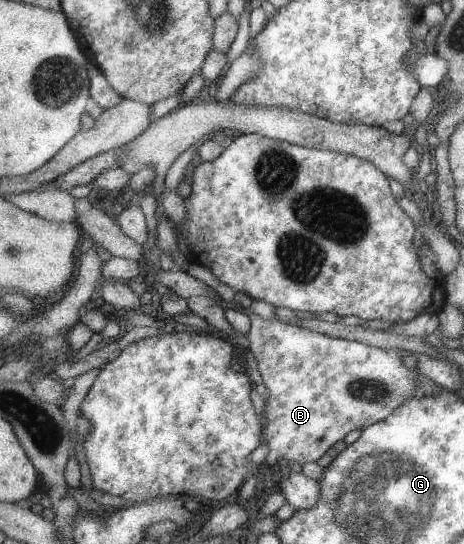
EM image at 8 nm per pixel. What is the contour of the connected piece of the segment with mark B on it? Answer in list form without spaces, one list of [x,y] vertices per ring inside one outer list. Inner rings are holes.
[[[252,314],[251,320],[253,320],[253,326],[246,334],[246,344],[249,345],[251,352],[253,352],[259,361],[260,369],[268,388],[268,393],[265,395],[265,438],[266,442],[269,443],[270,450],[269,456],[265,460],[265,467],[268,471],[274,471],[281,464],[290,461],[299,462],[303,466],[319,461],[320,458],[323,458],[325,454],[329,452],[329,449],[331,449],[332,446],[335,446],[339,441],[342,441],[343,438],[347,438],[349,432],[353,432],[353,430],[357,429],[364,431],[366,428],[377,424],[379,421],[389,418],[390,414],[395,413],[401,405],[404,405],[413,397],[421,395],[420,390],[416,390],[415,386],[417,386],[417,376],[424,375],[419,374],[418,368],[413,370],[406,368],[405,364],[403,364],[403,359],[396,356],[392,350],[385,350],[379,347],[369,346],[362,342],[340,339],[324,335],[323,333],[316,333],[312,330],[306,329],[305,327],[300,327],[299,325],[292,325],[280,320],[265,319],[259,315]]]

